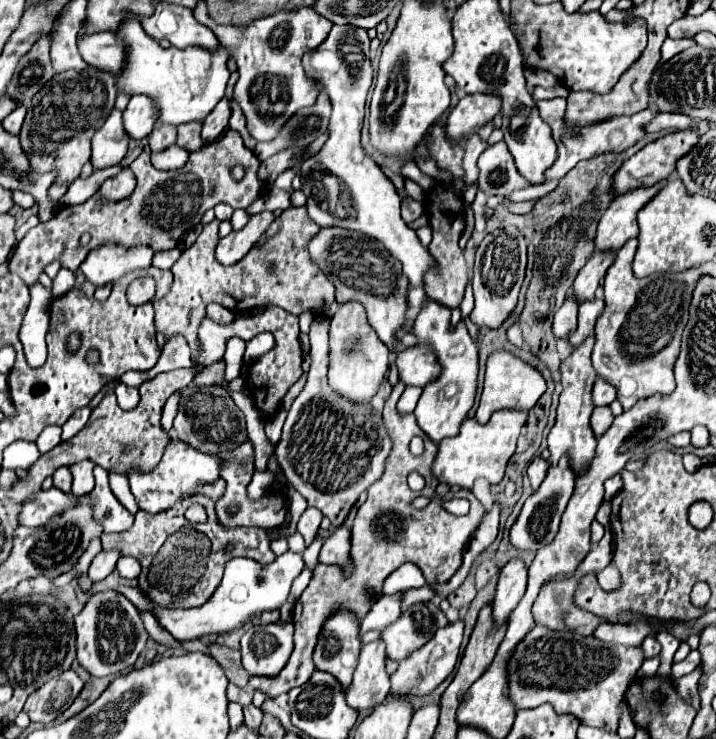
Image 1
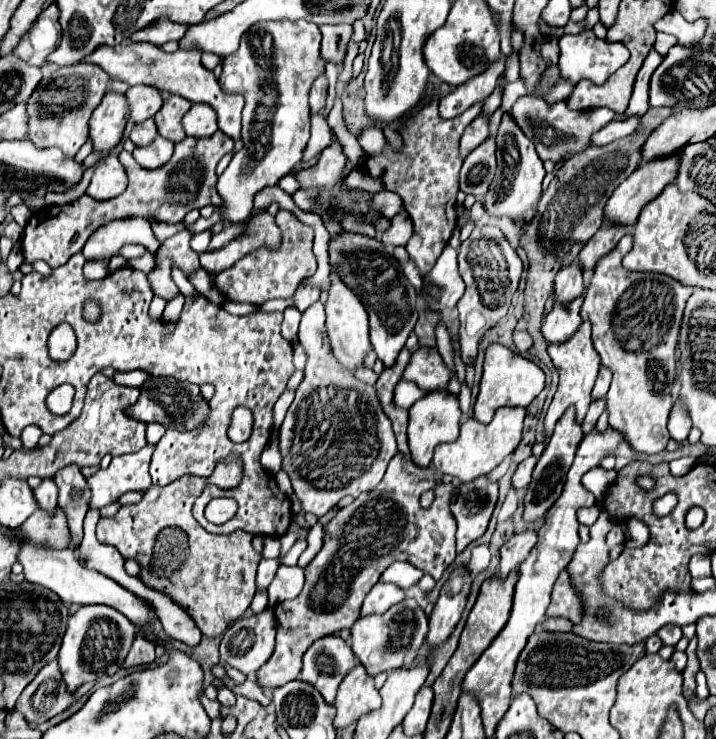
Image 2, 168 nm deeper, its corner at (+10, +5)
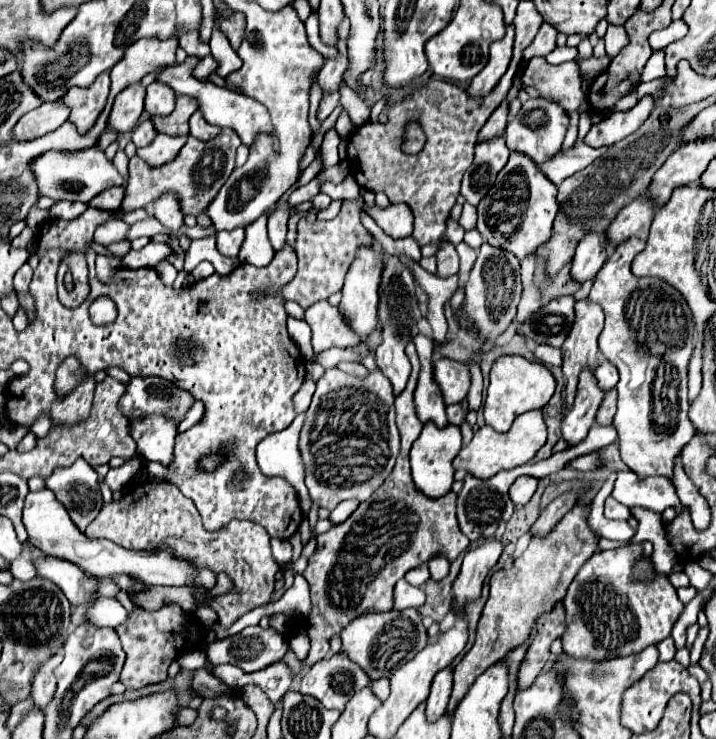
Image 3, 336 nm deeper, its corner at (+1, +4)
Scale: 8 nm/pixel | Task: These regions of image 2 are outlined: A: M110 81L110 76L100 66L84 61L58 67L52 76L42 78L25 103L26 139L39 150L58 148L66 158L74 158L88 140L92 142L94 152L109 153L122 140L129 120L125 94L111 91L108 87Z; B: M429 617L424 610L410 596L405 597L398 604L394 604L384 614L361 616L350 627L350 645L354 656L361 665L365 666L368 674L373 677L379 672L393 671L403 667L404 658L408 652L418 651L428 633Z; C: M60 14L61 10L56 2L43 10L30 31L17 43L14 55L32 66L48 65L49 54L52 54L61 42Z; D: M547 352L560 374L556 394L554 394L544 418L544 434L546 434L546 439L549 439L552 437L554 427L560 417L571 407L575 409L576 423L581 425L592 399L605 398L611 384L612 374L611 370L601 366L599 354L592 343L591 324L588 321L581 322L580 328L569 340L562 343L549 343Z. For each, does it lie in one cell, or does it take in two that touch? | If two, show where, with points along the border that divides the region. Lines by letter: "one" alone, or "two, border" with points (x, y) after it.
A: two, border (109, 89), (91, 112), (88, 120), (89, 139)
B: one
C: one
D: two, border (601, 366), (597, 371), (596, 379), (590, 392), (593, 398)

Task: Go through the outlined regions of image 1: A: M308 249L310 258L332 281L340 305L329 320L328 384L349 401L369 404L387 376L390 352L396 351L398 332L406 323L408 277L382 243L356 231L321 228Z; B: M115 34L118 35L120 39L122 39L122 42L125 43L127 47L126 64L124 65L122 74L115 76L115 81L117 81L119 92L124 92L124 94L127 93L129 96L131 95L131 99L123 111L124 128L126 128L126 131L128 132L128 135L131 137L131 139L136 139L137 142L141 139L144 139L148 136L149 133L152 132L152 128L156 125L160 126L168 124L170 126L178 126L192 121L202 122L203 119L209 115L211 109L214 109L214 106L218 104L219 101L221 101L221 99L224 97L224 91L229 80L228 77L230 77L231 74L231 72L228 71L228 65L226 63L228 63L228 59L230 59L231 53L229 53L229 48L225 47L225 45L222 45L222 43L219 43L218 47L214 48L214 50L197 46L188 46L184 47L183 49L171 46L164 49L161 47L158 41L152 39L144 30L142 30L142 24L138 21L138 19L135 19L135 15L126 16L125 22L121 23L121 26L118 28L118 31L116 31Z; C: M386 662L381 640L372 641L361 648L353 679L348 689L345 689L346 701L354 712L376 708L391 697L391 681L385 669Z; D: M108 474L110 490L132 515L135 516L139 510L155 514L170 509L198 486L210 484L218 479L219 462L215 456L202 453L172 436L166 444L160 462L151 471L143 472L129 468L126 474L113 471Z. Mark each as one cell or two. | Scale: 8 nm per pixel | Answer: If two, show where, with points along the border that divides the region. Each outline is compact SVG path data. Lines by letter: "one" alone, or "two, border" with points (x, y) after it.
A: two, border (340, 305), (350, 299), (357, 300), (364, 307), (367, 321), (374, 333), (390, 351)
B: two, border (131, 96), (137, 93), (146, 94), (154, 101), (158, 107), (156, 124)
C: one
D: two, border (126, 474), (129, 490), (140, 509)

